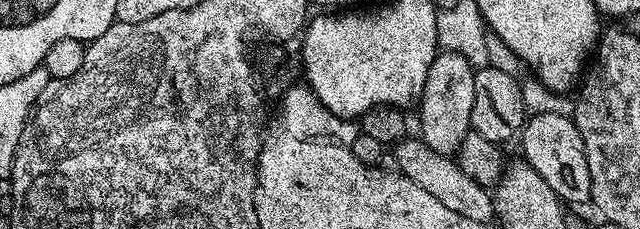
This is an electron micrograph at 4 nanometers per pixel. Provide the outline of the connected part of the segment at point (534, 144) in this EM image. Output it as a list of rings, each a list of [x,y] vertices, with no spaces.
[[[530,114],[522,128],[521,157],[548,183],[548,188],[556,192],[563,203],[589,203],[592,192],[591,177],[588,172],[588,159],[585,155],[584,140],[581,139],[573,117],[565,114]]]

